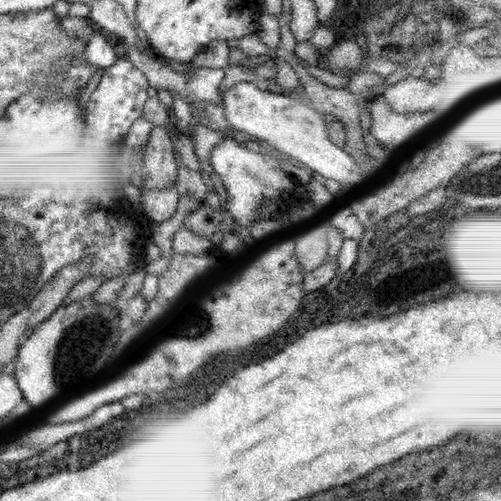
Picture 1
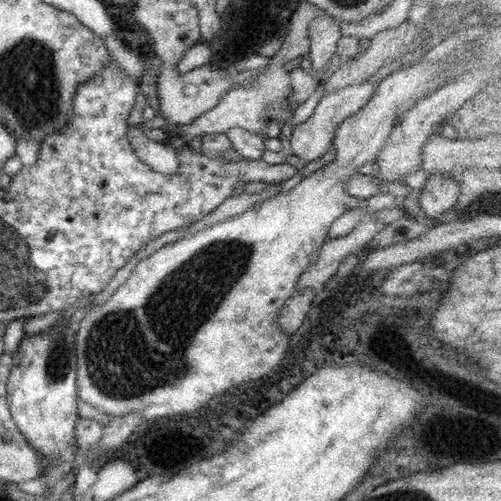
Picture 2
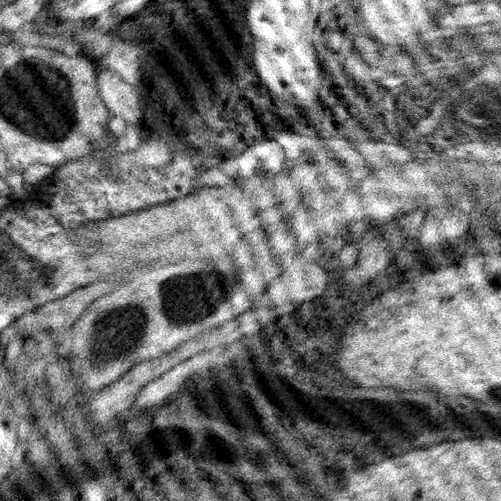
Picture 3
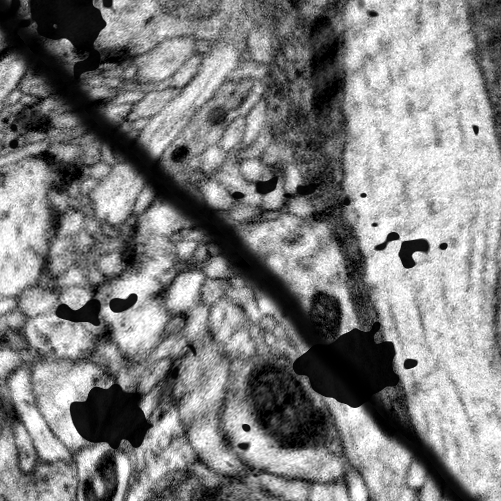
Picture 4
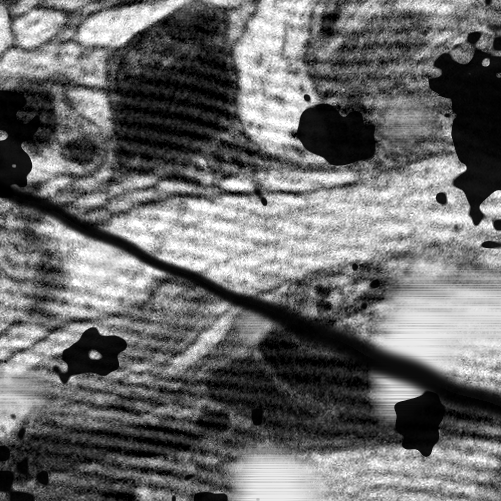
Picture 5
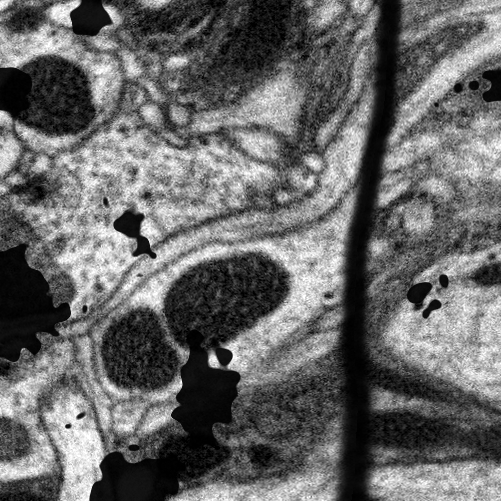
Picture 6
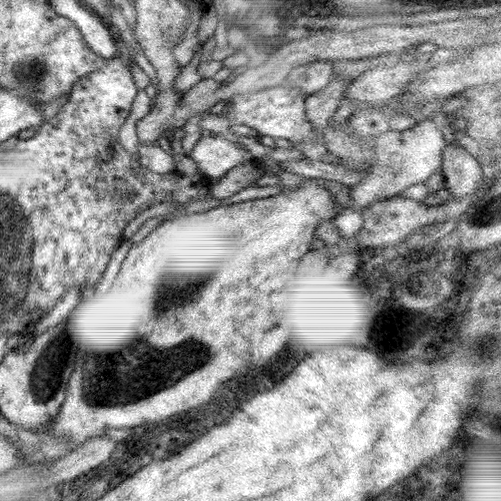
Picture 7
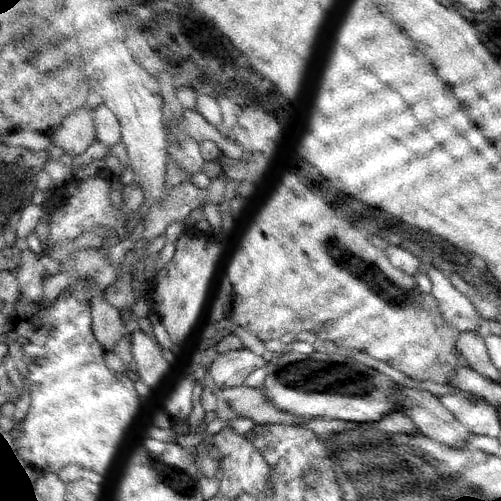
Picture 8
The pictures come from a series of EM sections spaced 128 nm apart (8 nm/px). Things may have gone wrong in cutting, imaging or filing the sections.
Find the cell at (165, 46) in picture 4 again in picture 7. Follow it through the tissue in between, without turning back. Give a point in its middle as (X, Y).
(462, 173)

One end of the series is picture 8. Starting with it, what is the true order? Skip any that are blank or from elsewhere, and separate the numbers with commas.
8, 4, 1, 7, 2, 6, 3, 5

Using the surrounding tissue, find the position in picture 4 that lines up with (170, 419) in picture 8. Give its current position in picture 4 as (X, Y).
(124, 337)

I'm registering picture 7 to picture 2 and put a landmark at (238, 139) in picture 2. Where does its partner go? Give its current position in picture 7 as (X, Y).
(227, 141)

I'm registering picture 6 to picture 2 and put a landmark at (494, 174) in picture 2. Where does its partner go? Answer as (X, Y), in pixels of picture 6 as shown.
(484, 162)

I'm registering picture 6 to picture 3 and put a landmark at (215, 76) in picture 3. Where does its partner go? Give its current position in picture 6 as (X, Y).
(245, 90)

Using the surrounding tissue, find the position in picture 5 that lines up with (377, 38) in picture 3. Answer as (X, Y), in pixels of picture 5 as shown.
(384, 27)

